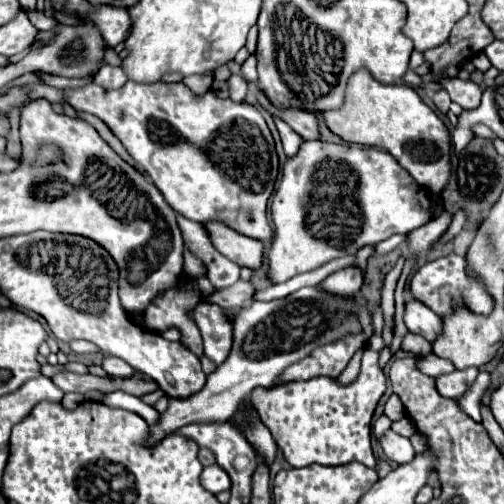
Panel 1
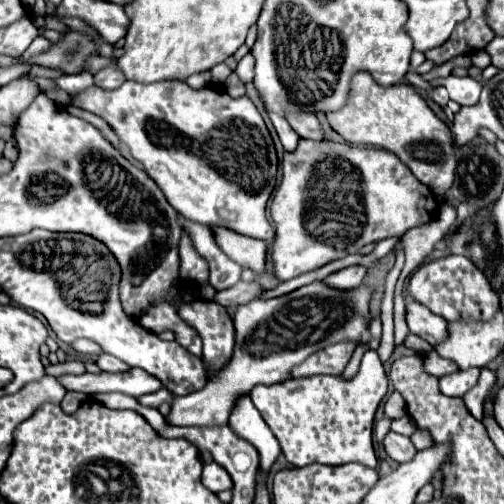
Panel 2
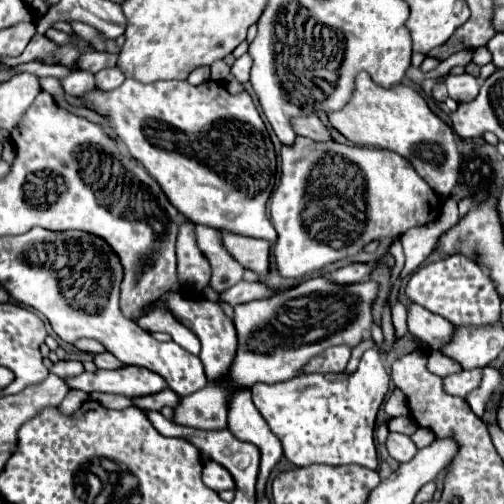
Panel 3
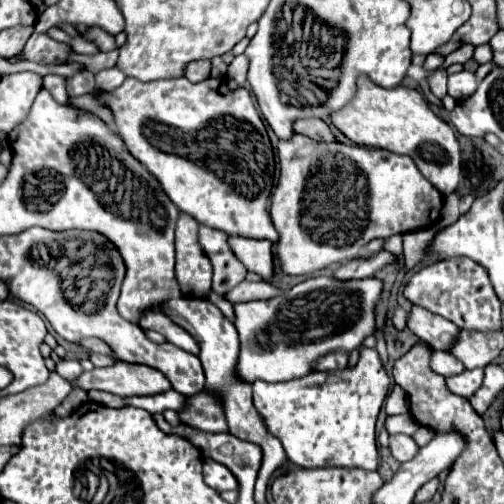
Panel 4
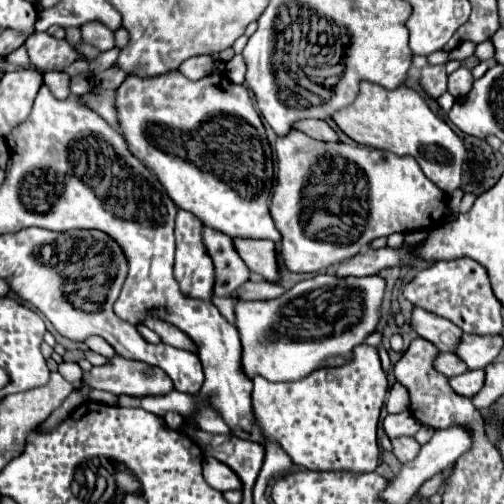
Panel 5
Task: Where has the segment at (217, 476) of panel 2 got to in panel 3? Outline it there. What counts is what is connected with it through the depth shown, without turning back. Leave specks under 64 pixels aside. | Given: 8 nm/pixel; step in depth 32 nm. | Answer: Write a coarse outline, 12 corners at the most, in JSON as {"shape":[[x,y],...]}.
{"shape":[[204,462],[202,480],[208,488],[234,490],[236,482],[224,466]]}

